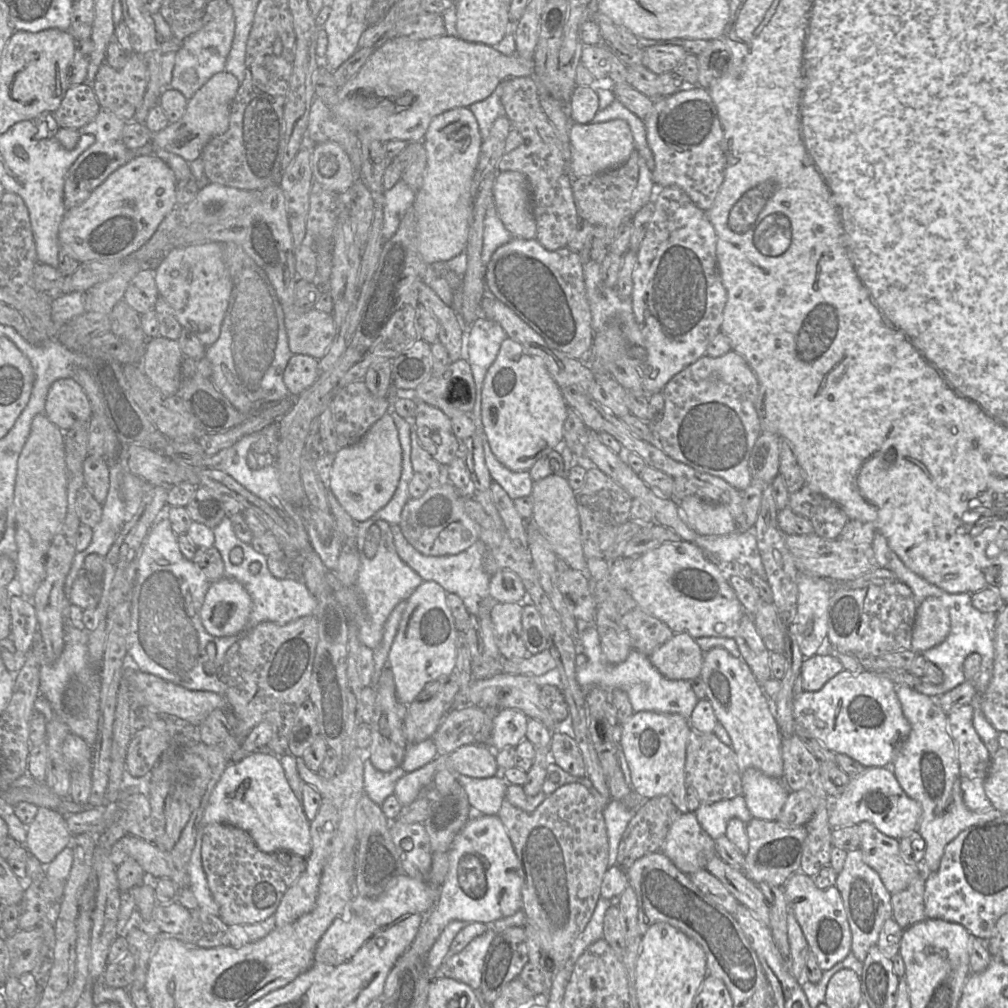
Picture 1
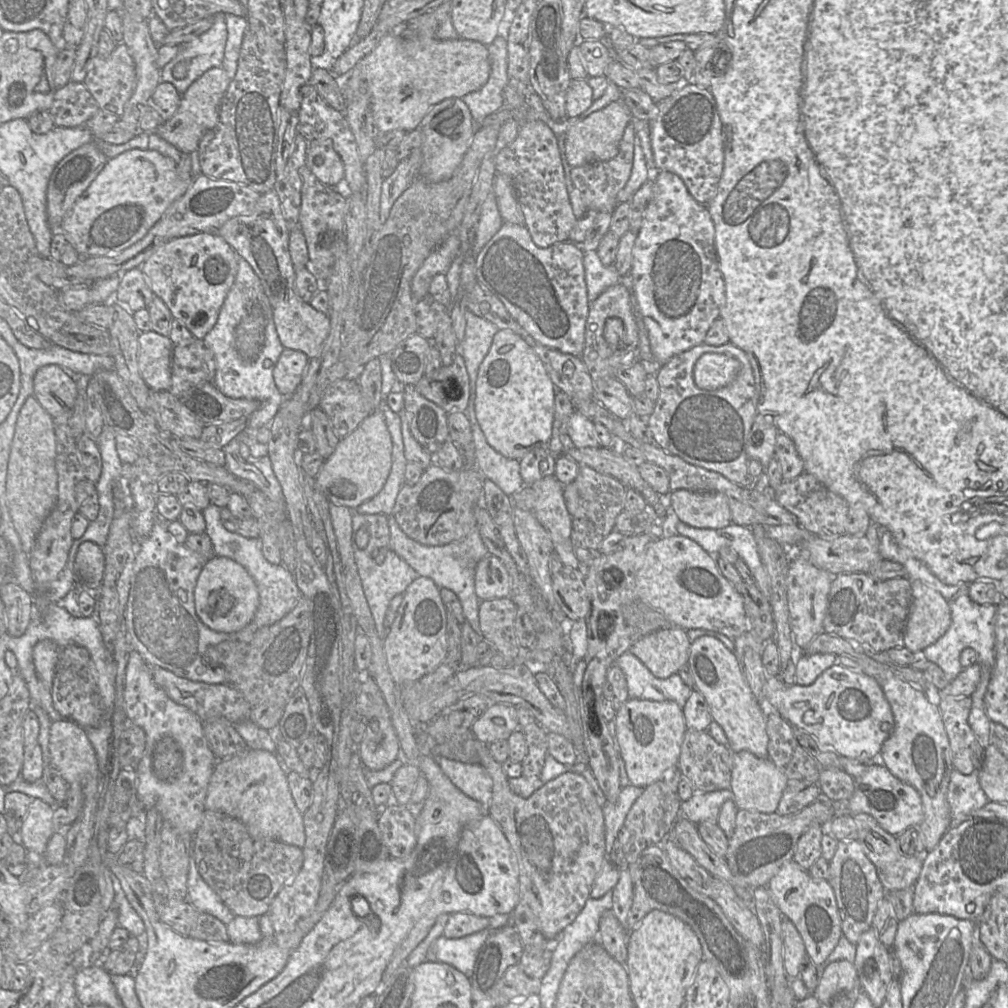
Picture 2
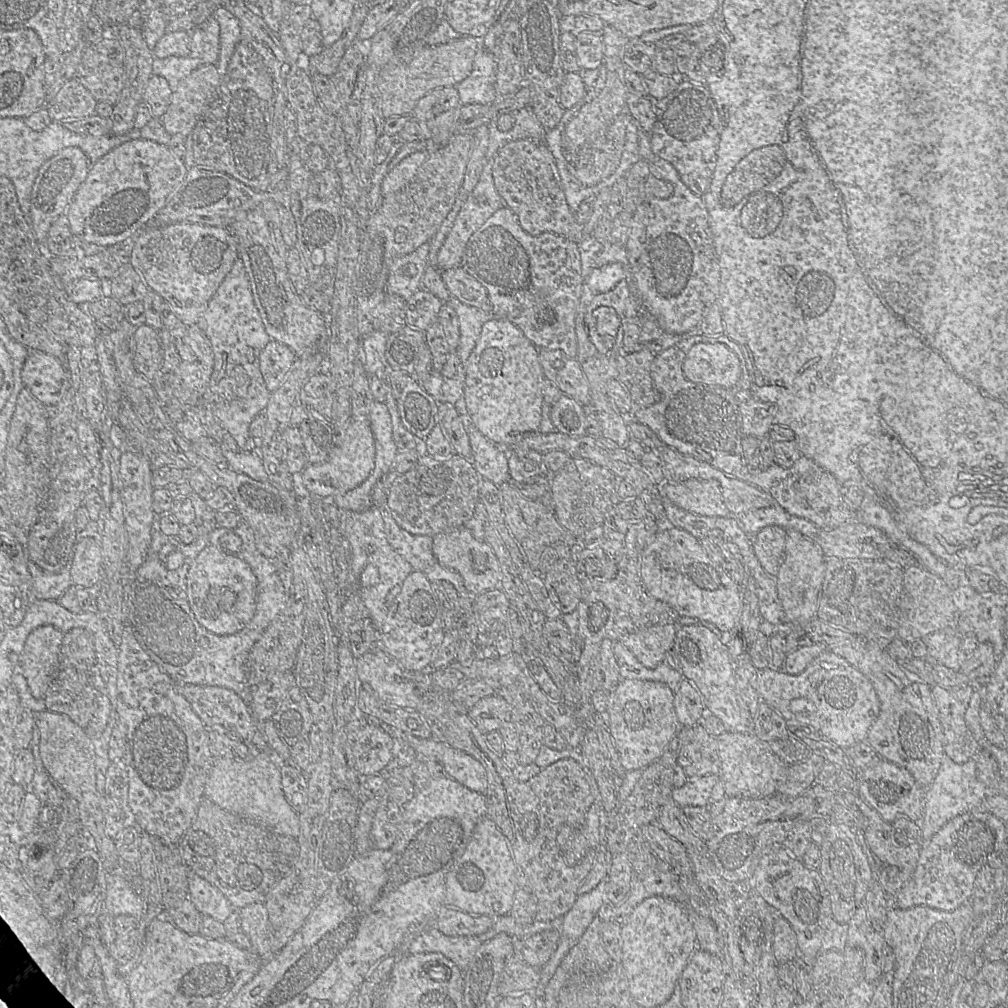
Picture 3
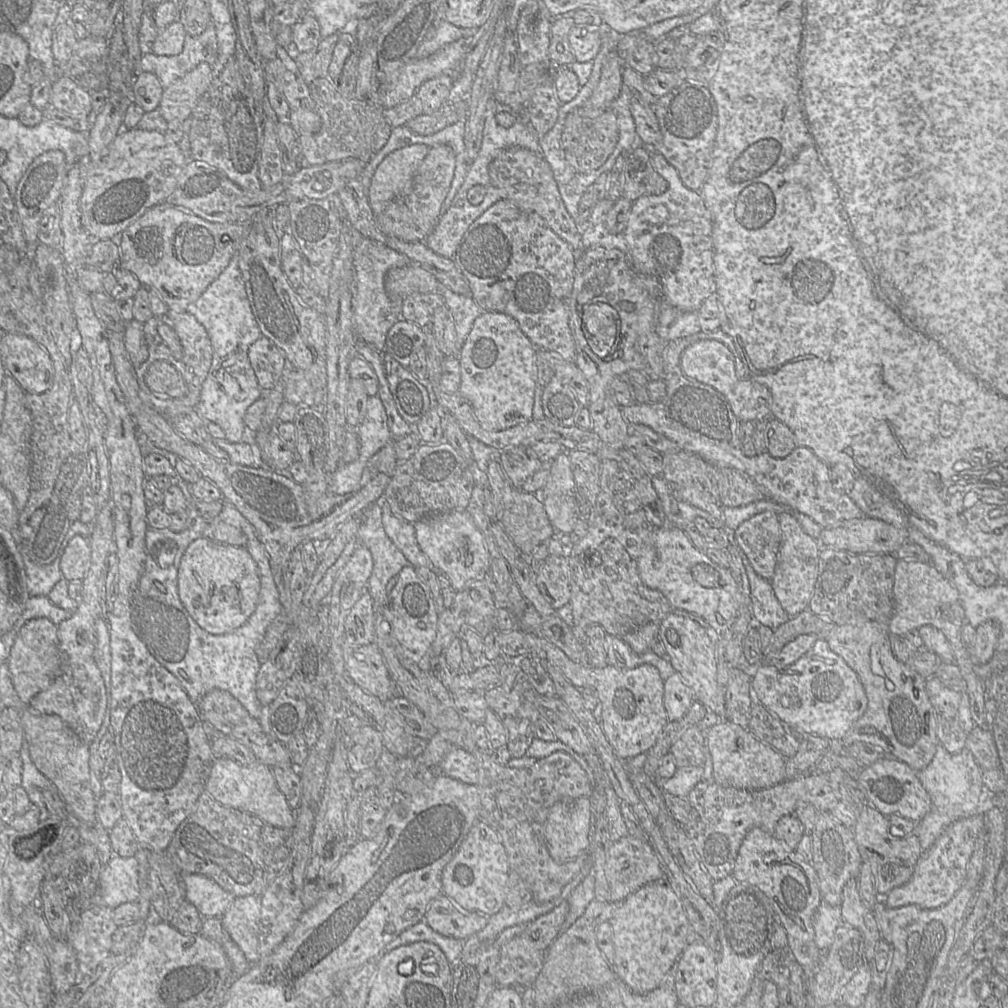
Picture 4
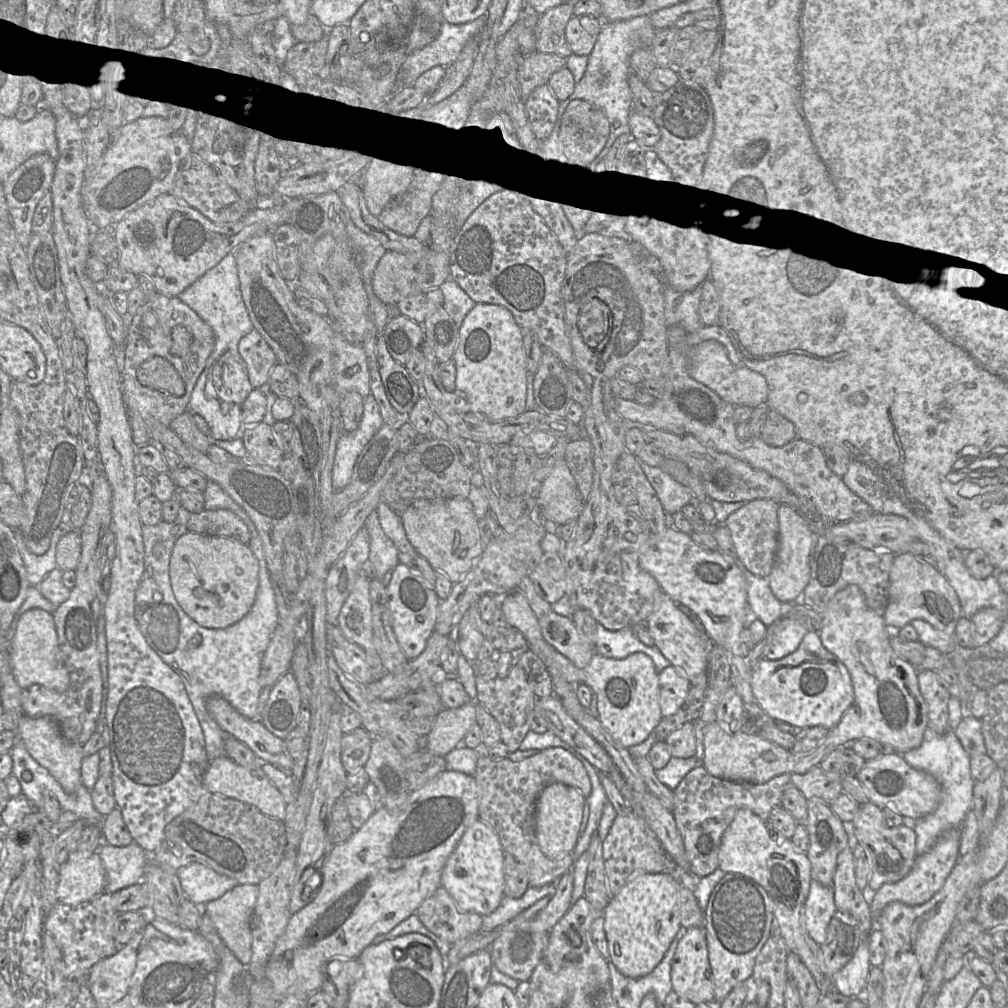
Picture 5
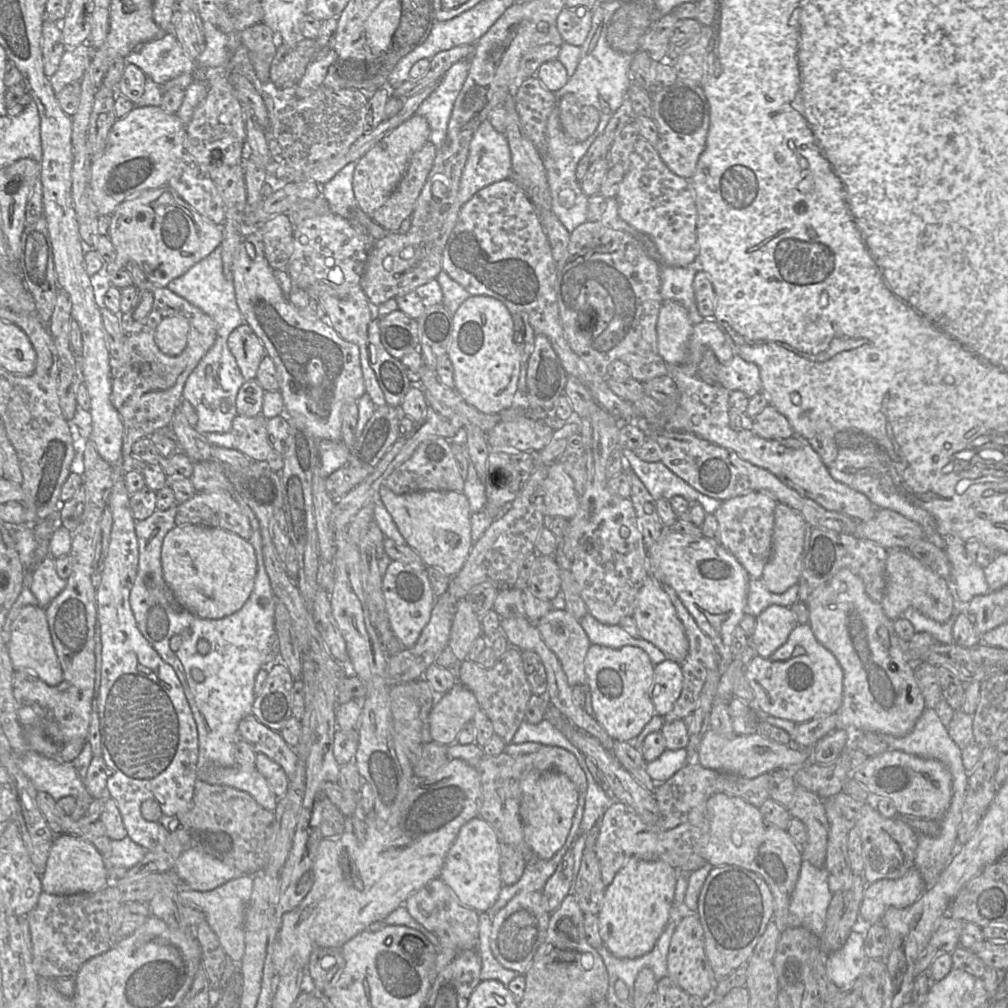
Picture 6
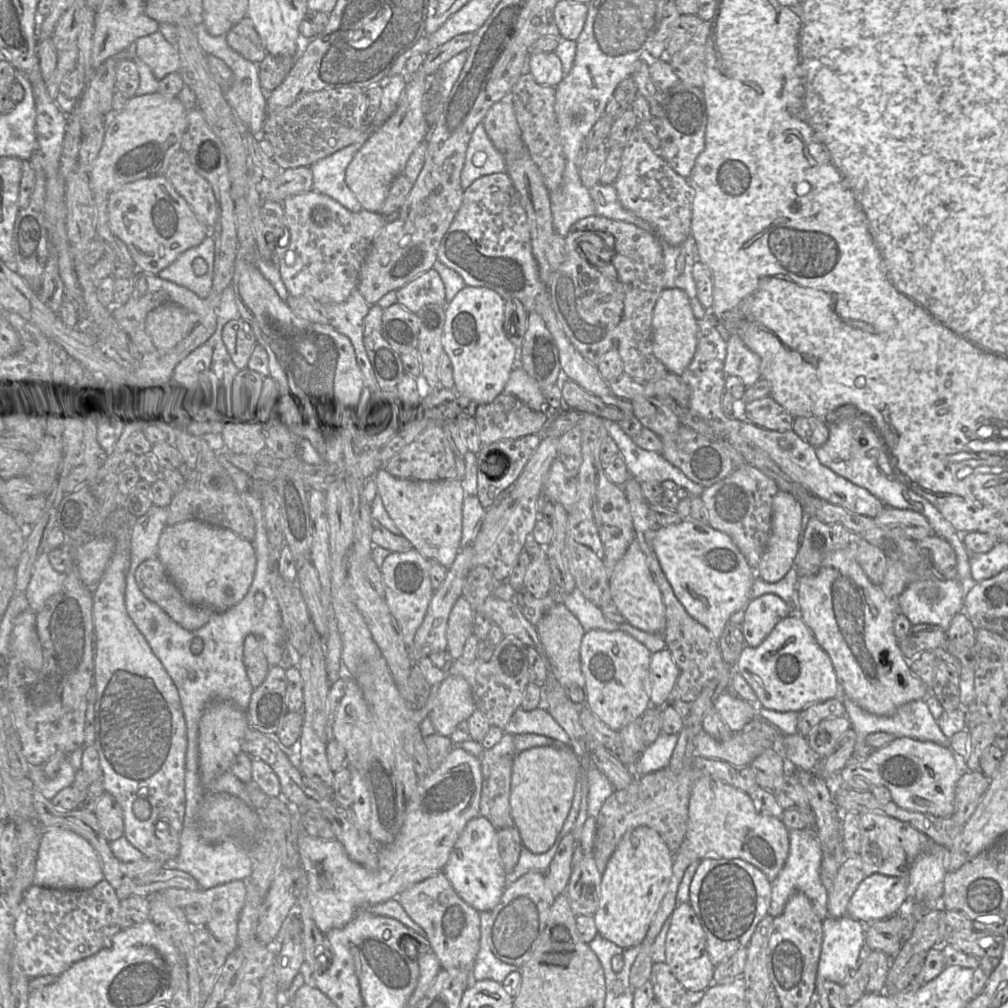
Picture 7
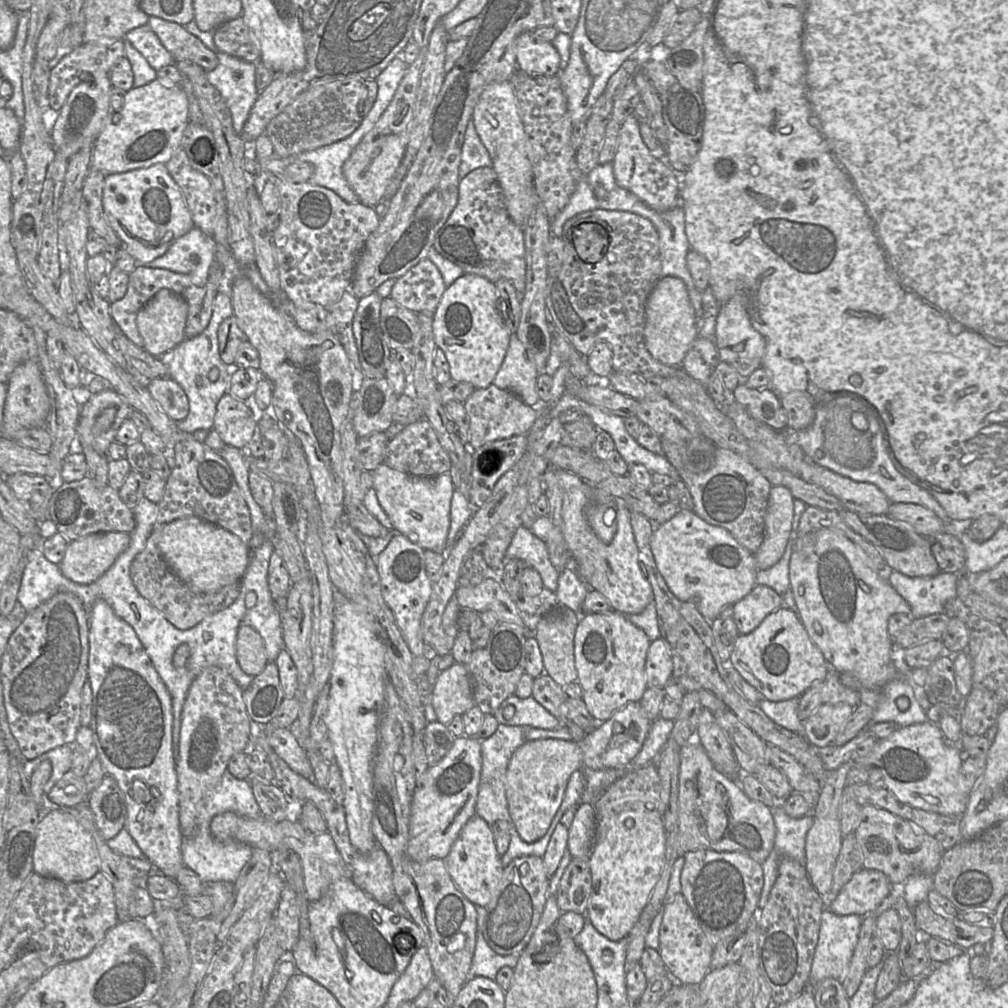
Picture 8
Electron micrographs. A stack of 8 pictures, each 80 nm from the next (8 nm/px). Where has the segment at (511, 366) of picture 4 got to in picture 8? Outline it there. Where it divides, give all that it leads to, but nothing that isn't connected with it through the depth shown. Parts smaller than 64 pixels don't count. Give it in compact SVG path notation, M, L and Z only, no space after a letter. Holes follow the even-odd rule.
M463 273L450 286L446 287L437 308L434 310L434 339L437 347L445 353L451 378L456 381L468 382L475 389L487 388L494 383L509 346L511 332L506 329L498 313L498 299L498 291L493 282L475 274Z

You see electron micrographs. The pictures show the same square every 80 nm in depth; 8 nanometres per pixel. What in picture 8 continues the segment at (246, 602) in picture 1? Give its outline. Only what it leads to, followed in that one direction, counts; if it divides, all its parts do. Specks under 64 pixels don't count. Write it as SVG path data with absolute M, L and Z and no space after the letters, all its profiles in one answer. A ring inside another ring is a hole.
M195 516L167 524L158 547L169 568L197 593L214 592L238 583L247 570L252 553L250 546L235 534Z

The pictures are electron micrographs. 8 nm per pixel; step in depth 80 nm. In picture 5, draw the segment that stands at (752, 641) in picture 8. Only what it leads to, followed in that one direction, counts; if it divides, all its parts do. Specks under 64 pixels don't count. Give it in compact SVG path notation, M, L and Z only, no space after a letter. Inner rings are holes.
M809 630L793 653L779 660L763 658L752 671L751 685L754 699L770 717L800 729L814 726L828 730L834 728L854 701L853 686L846 667L823 646L818 633Z

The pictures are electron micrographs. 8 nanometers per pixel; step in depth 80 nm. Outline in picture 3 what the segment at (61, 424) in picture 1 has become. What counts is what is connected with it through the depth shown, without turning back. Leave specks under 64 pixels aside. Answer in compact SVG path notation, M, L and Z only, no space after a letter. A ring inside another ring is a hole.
M29 349L21 370L24 388L44 406L57 404L67 391L69 372L54 356Z

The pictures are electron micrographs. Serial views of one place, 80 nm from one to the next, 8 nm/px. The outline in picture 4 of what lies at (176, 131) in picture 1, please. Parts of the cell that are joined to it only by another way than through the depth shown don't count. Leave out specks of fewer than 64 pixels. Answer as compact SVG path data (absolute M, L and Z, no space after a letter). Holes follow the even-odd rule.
M202 62L163 90L159 111L168 123L184 122L192 116L200 98L211 85L212 71L211 64Z

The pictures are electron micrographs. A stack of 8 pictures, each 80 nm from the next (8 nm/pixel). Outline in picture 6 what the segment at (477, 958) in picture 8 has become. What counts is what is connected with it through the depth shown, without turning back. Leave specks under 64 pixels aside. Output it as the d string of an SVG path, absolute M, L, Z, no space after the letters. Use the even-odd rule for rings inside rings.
M488 912L479 913L479 943L476 951L479 953L482 961L481 980L497 980L508 986L518 973L503 967L494 957L491 944L491 917Z

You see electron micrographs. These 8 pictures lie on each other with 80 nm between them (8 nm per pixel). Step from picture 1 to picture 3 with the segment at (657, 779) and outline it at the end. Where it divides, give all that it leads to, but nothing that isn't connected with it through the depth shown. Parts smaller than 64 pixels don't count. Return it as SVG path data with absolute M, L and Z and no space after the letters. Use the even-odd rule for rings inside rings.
M623 679L617 688L607 694L608 729L619 755L623 769L645 769L662 756L669 742L678 734L680 726L674 708L674 692L663 682Z

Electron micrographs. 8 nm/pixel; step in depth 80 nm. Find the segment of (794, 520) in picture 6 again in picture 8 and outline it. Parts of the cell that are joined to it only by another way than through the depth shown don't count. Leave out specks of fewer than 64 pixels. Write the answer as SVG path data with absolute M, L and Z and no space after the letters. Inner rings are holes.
M771 487L765 515L763 542L754 554L758 570L771 568L782 558L791 537L794 500L788 488Z

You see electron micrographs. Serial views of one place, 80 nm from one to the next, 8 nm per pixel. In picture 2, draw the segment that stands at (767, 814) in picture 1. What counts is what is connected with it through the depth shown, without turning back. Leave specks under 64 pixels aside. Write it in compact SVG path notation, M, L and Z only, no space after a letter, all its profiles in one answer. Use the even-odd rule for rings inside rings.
M741 751L732 754L733 766L730 790L733 802L738 809L759 813L775 813L787 784L787 777L769 758L758 758L750 752Z

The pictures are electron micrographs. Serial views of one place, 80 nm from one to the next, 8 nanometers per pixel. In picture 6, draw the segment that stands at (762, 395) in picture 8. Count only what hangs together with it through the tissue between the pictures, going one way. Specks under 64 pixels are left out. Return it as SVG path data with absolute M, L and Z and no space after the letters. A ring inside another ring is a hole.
M770 404L752 419L751 425L753 432L764 439L786 439L795 434L788 419Z

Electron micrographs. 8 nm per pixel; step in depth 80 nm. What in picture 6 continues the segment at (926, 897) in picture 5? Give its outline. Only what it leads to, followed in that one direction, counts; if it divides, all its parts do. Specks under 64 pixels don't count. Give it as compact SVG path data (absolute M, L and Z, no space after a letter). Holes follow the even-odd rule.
M914 866L901 878L868 884L860 905L860 920L868 925L879 923L889 907L911 906L926 888L922 874Z

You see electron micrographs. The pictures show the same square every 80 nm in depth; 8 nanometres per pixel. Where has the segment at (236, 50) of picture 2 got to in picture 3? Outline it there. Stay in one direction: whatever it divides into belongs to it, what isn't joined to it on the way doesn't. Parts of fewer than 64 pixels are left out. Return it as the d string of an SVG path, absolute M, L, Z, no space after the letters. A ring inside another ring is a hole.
M223 6L215 8L214 18L220 27L220 55L215 66L218 74L224 76L230 59L241 42L241 26L239 20Z

